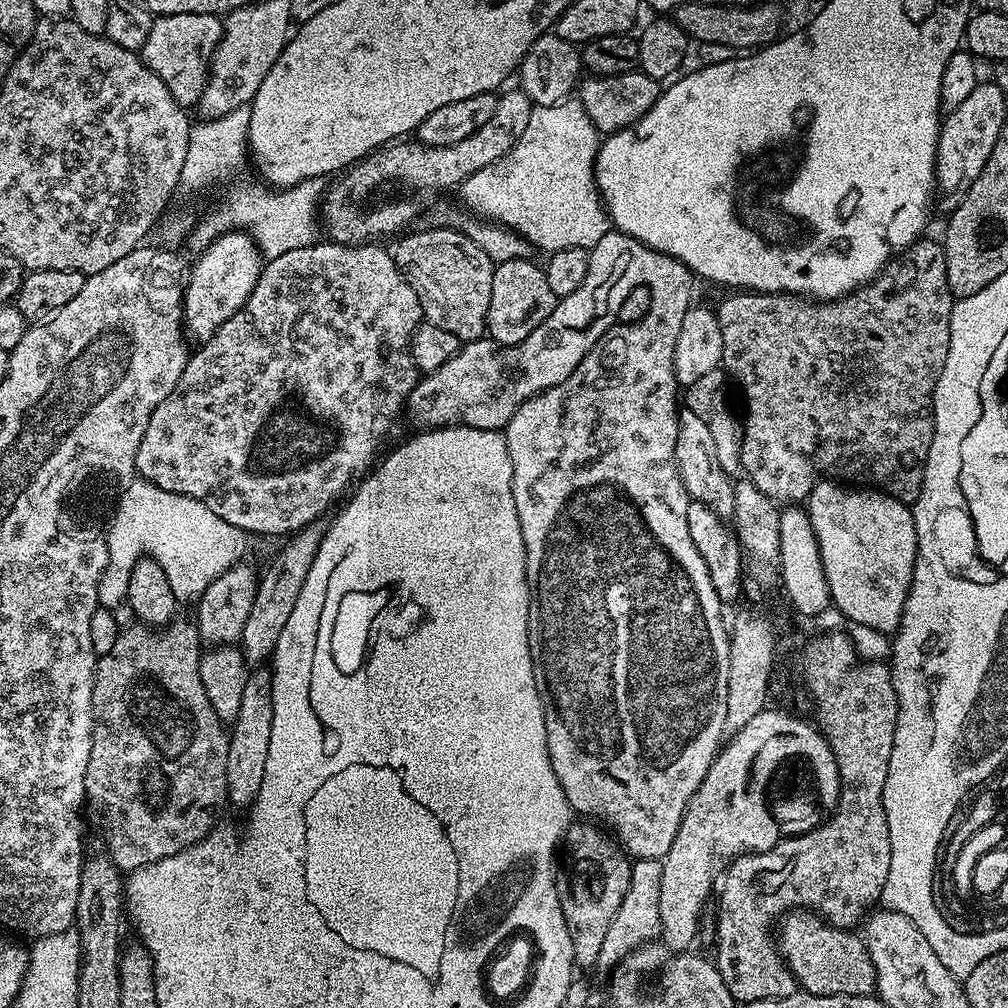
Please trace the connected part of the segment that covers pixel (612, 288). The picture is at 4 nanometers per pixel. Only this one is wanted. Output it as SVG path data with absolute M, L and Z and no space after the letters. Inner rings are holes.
M609 230L590 249L588 257L590 267L586 269L586 278L582 286L578 286L574 294L559 297L550 315L521 344L497 344L491 338L469 340L454 358L450 358L450 362L438 366L438 370L421 375L416 381L414 390L408 395L406 405L407 415L412 415L413 422L420 424L416 426L427 430L465 424L478 430L494 430L495 432L507 428L510 418L514 418L522 402L534 398L539 392L545 392L558 386L558 382L566 382L566 378L574 374L578 362L582 362L582 358L586 358L588 351L607 334L613 324L617 323L618 306L622 306L626 294L630 294L634 286L644 284L656 294L661 291L660 284L668 284L671 280L680 284L684 292L690 291L694 283L692 271L685 264L630 238L624 232Z

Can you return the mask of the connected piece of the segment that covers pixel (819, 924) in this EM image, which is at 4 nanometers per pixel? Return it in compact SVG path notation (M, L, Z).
M793 910L778 924L778 947L797 985L815 996L870 996L876 992L874 963L855 931L835 928L811 910Z

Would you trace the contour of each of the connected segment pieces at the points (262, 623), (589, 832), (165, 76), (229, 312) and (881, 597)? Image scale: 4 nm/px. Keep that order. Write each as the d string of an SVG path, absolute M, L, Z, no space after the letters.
M309 526L292 533L283 541L284 549L269 562L268 569L259 573L254 606L250 606L250 618L246 618L246 626L238 641L249 665L263 665L276 651L276 643L278 638L282 638L282 630L286 630L294 602L298 602L302 582L306 582L306 574L310 574L310 566L318 554L321 533L316 530Z
M576 822L568 829L566 837L568 857L565 860L563 857L563 867L559 869L556 882L566 930L570 930L570 946L574 950L574 964L577 969L595 969L597 967L598 954L602 954L602 942L606 938L606 930L610 926L614 914L618 914L618 906L622 906L622 898L626 898L626 890L630 886L630 878L632 877L633 861L629 859L623 847L607 831L604 833L599 832L599 830L604 831L592 822Z
M170 14L169 16L157 16L150 26L150 34L146 38L142 49L142 59L144 64L150 70L154 70L154 74L158 74L158 78L162 78L162 82L166 82L166 90L170 90L170 94L178 101L180 107L188 110L199 105L200 95L208 81L208 70L212 62L212 56L216 52L216 43L224 37L224 20L218 16L210 14Z
M224 232L216 241L199 253L196 265L191 265L184 286L184 322L187 335L196 342L208 340L222 322L234 318L250 298L260 277L262 257L254 241L244 232Z
M819 480L806 501L806 511L814 526L822 554L826 586L830 586L832 604L852 624L870 626L885 634L895 633L906 606L916 565L916 531L909 505L868 486L845 486L835 480Z

